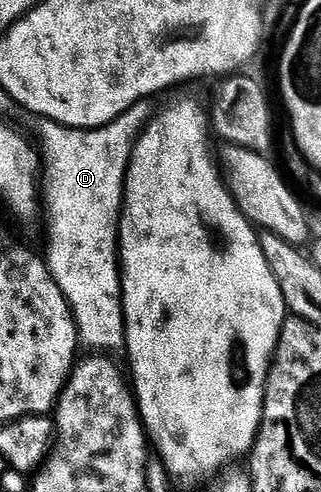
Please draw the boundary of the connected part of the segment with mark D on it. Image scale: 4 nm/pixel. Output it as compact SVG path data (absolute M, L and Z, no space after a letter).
M139 102L131 104L126 111L115 116L109 124L104 124L100 128L65 128L63 124L59 128L50 128L50 136L46 136L46 149L41 152L44 163L40 168L40 204L44 209L44 220L46 216L46 252L44 259L50 268L52 278L56 286L64 294L68 302L70 312L74 316L74 325L78 327L78 338L83 345L90 348L99 348L102 352L114 352L126 347L126 316L122 313L122 274L120 271L120 261L118 258L118 221L122 211L122 193L126 186L126 167L130 165L130 153L147 122L151 119L149 103Z

